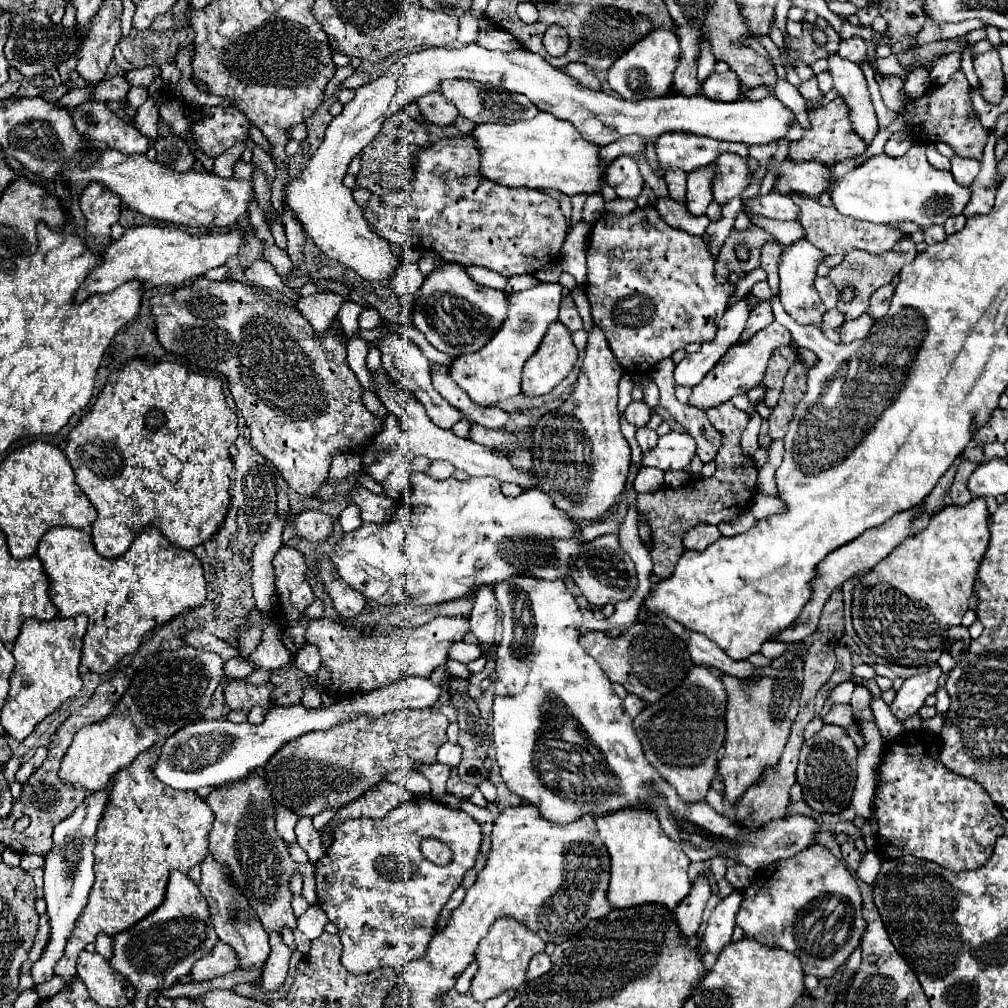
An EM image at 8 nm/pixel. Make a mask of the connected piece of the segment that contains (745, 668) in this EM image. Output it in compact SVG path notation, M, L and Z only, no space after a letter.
M690 632L690 638L686 640L688 652L694 660L694 664L704 664L718 668L724 674L736 676L736 678L752 678L756 674L756 668L748 660L730 660L714 642L706 640L702 634Z

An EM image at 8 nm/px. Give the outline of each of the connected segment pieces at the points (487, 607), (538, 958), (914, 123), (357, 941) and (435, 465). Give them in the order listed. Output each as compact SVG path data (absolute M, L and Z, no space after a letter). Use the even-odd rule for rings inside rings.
M480 586L472 614L470 614L470 630L480 640L478 648L482 650L482 654L486 654L494 644L494 630L496 630L496 622L498 622L496 608L498 608L498 602L492 594L492 588Z
M546 952L536 954L536 956L530 960L530 968L528 968L528 980L536 980L536 978L540 978L540 976L542 976L542 974L546 974L550 968L552 968L550 956L548 956Z
M958 70L950 76L950 80L946 84L930 86L920 98L908 96L904 100L904 108L902 108L902 112L898 112L898 116L904 118L908 128L912 128L914 132L918 130L918 134L914 134L916 138L920 138L924 142L930 142L930 140L946 142L954 150L956 156L980 160L984 146L988 142L988 130L980 124L978 116L970 116L974 112L970 96L972 96L972 86L968 84L964 72Z
M414 796L412 800L392 808L382 820L352 818L336 824L332 846L316 862L316 892L318 906L326 912L330 922L338 926L338 936L344 946L340 958L342 966L348 972L370 972L380 966L400 968L422 956L434 934L442 906L460 886L464 874L474 868L480 844L480 824L464 810L454 810L432 796ZM424 838L436 838L444 842L454 854L452 862L448 866L436 866L428 862L420 852L420 842Z
M434 460L430 464L430 468L428 468L428 474L434 476L436 480L446 480L446 478L450 478L454 474L454 466L450 462L446 462L446 460Z

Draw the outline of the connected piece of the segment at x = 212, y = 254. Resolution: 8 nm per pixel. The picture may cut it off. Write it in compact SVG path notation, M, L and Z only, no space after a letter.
M134 226L128 228L120 240L114 240L106 252L104 262L94 268L76 292L76 302L86 300L92 294L106 294L116 290L128 280L144 280L148 286L180 284L196 276L218 268L236 256L244 246L246 232L232 228L230 232L208 232L208 234L188 234L174 228L162 226Z

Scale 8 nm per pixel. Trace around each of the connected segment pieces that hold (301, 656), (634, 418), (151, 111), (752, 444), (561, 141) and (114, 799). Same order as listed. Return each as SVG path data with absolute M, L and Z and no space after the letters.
M304 644L304 646L296 652L296 656L294 656L292 662L294 662L294 666L300 668L304 674L314 676L314 672L318 672L318 668L320 668L320 654L318 654L318 650L316 650L312 644Z
M630 402L630 406L624 412L624 418L632 426L646 426L650 420L650 414L652 414L652 410L644 402Z
M148 96L148 100L138 108L136 118L134 118L134 126L138 128L140 134L146 134L148 138L156 140L158 138L158 130L156 130L156 122L158 122L158 102Z
M754 410L752 416L754 418L750 419L740 441L740 446L743 453L749 457L752 457L752 455L759 448L758 434L762 423L762 419L756 410Z
M540 112L532 120L514 124L478 124L472 130L482 154L480 170L486 178L506 186L526 188L558 188L572 196L578 190L600 188L600 158L598 146L582 140L578 130L564 120Z
M154 744L128 768L114 774L108 802L96 828L96 882L66 944L66 952L54 970L66 982L76 976L76 958L86 944L94 942L98 932L114 936L154 912L164 900L168 872L174 868L188 874L208 852L208 832L214 822L214 812L196 790L174 790L154 776L152 768L158 752L160 744Z

